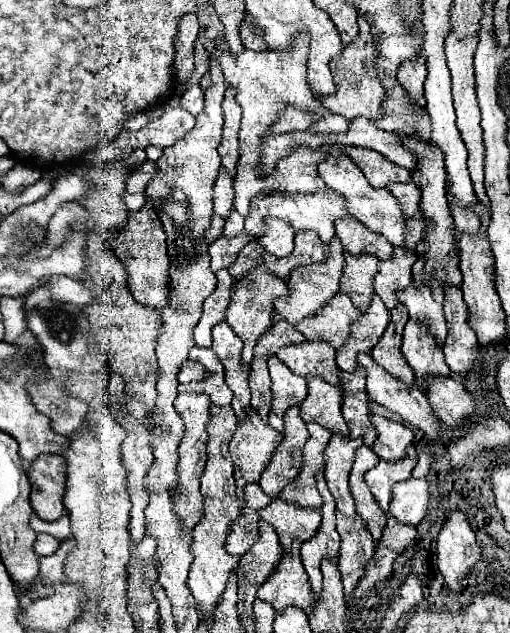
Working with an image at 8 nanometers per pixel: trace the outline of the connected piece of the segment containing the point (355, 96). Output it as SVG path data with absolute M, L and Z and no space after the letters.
M359 16L359 36L335 60L331 60L331 74L335 76L335 86L337 86L335 96L323 96L323 100L319 100L323 108L347 120L353 120L357 116L375 120L381 116L381 102L385 98L385 90L377 78L377 70L375 70L377 54L375 54L375 44L371 38L373 36L369 32L367 20Z

